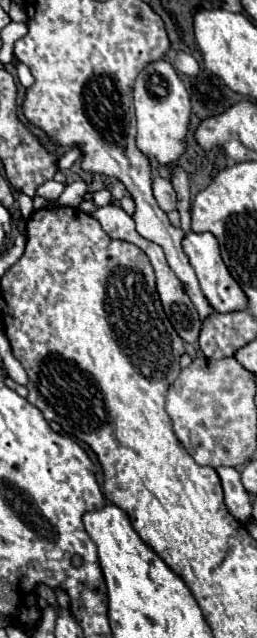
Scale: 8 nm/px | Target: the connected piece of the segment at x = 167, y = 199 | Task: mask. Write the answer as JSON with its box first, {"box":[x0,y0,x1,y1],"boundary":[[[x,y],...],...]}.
{"box":[153,177,177,213],"boundary":[[[157,177],[157,179],[153,181],[153,195],[155,195],[159,207],[161,207],[165,213],[177,209],[177,195],[175,195],[175,191],[173,191],[171,181]]]}

